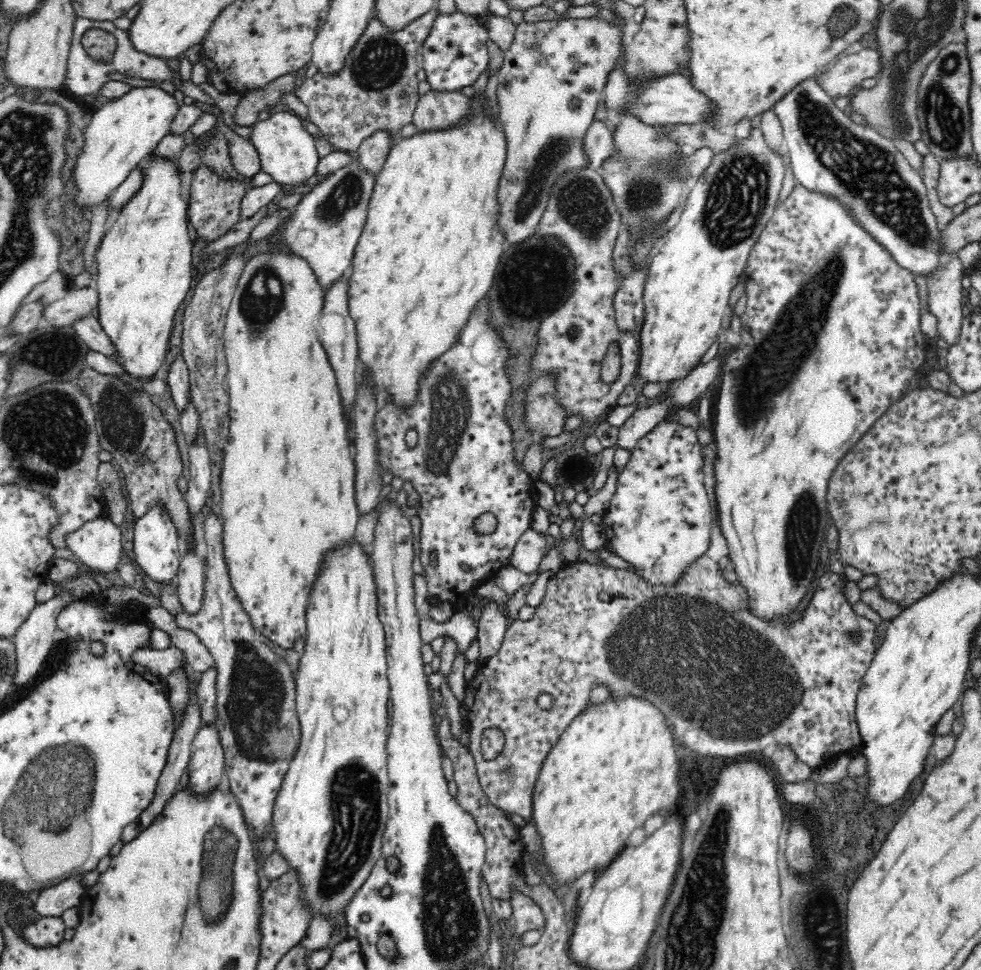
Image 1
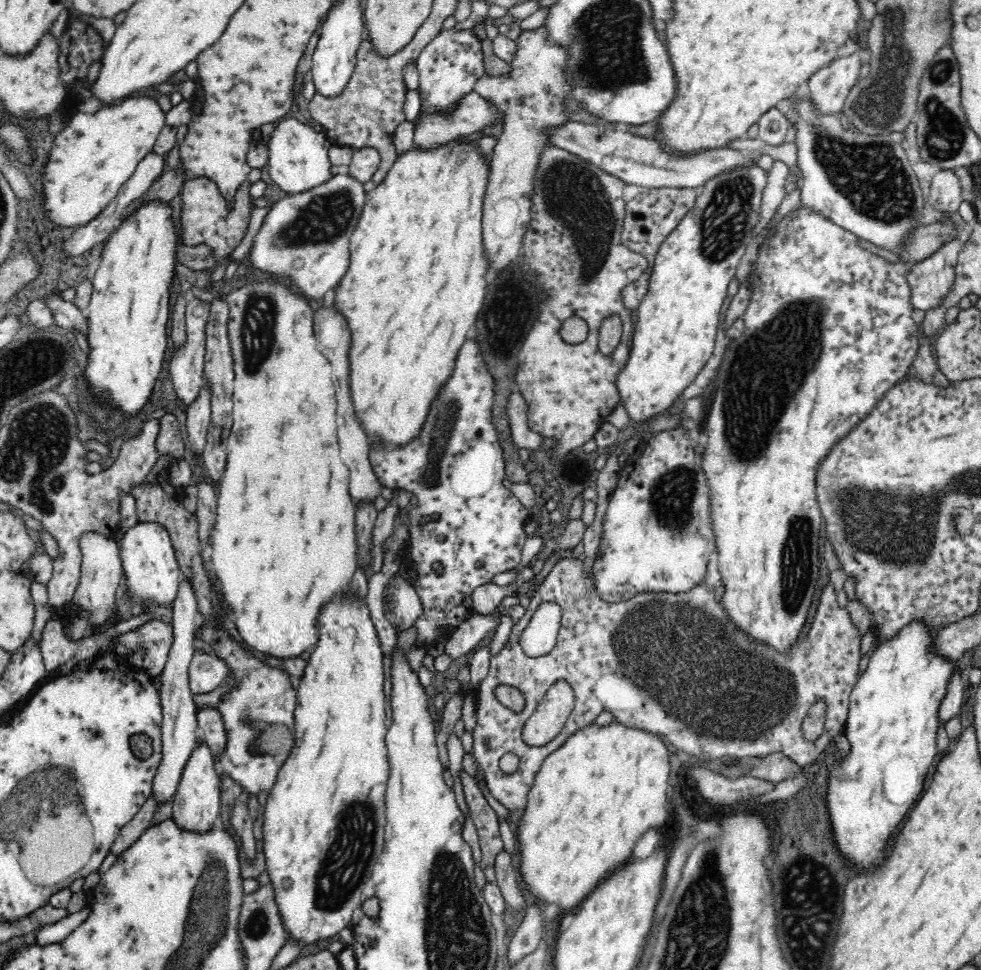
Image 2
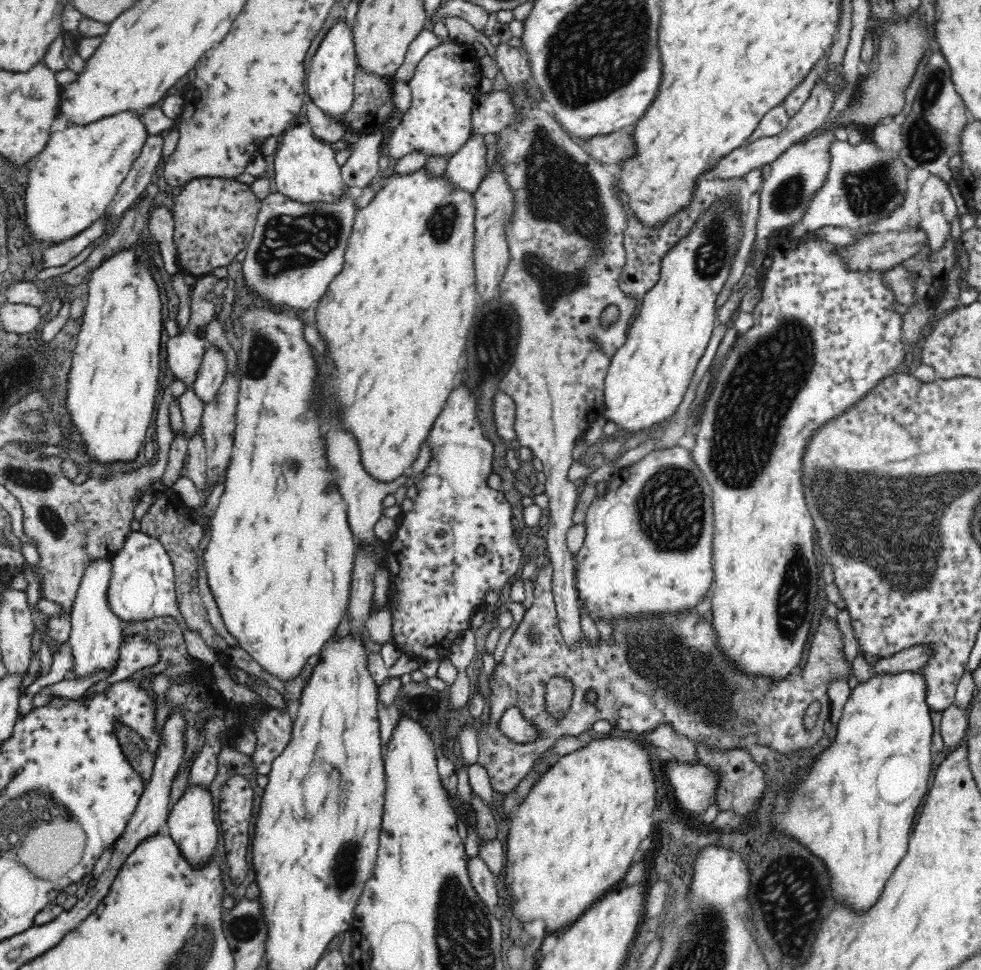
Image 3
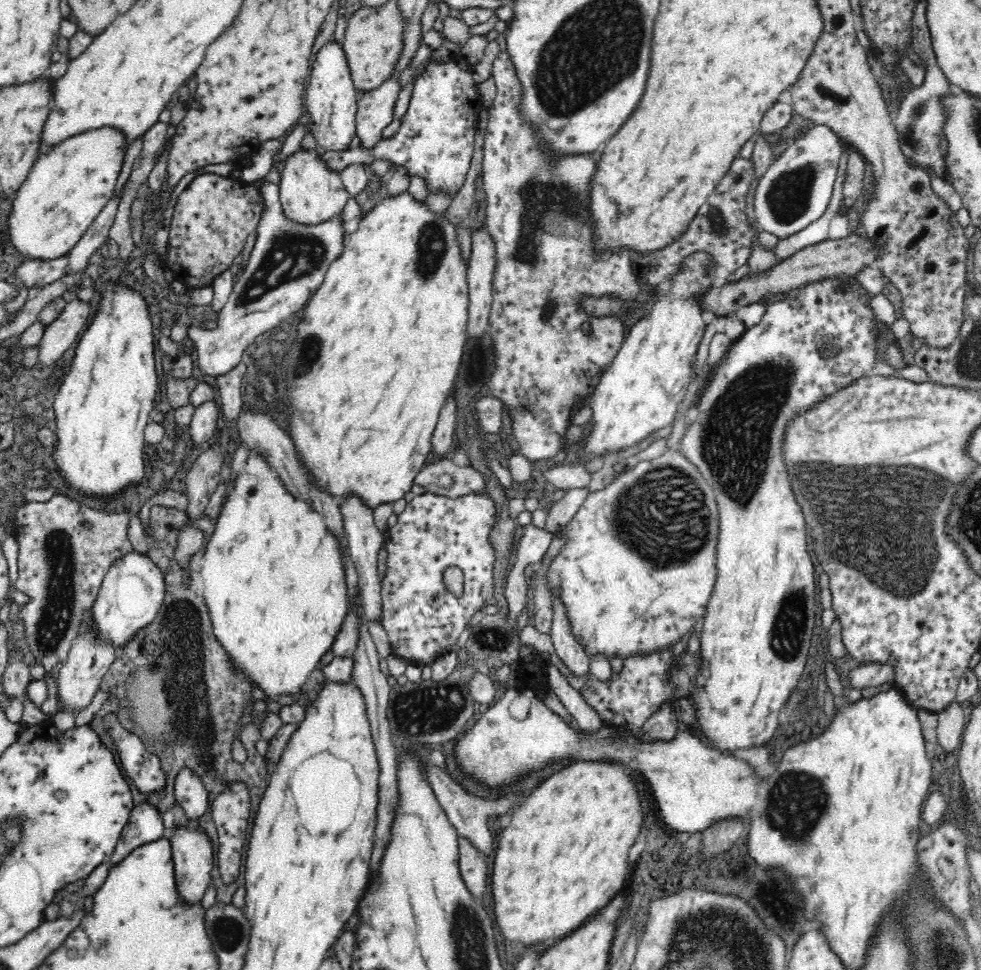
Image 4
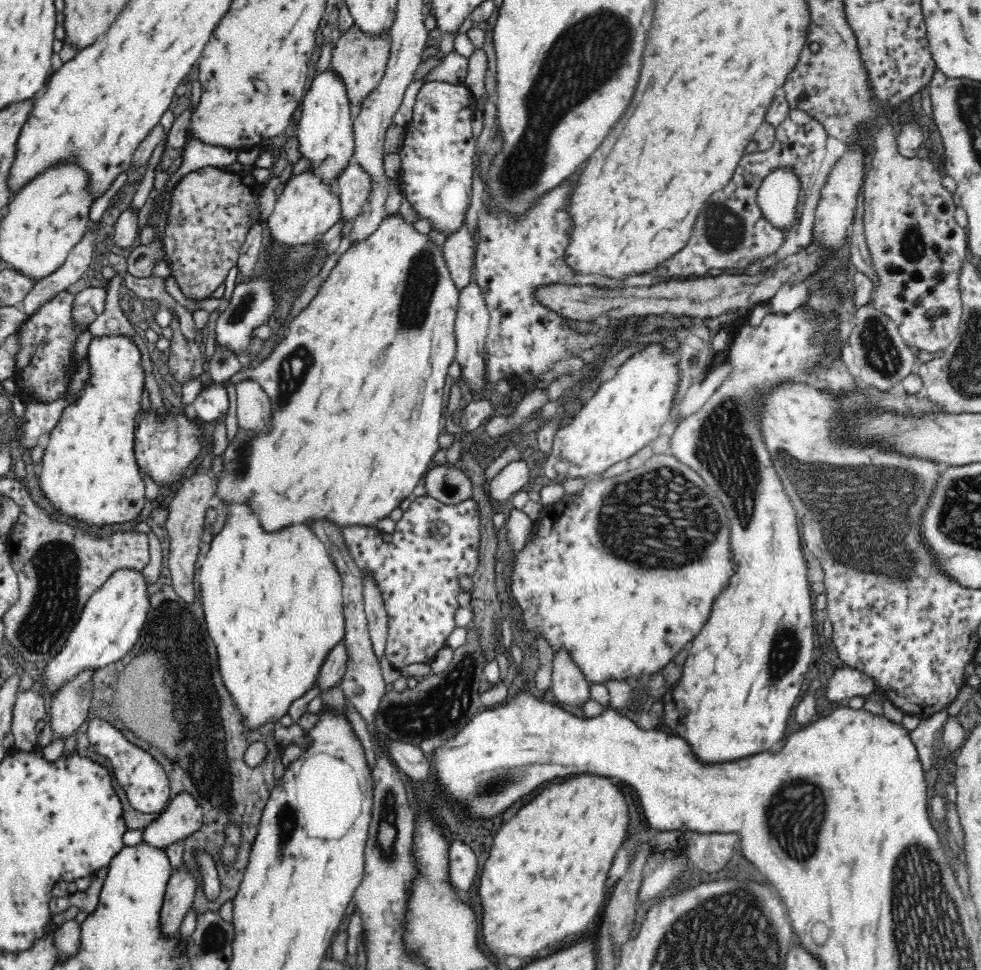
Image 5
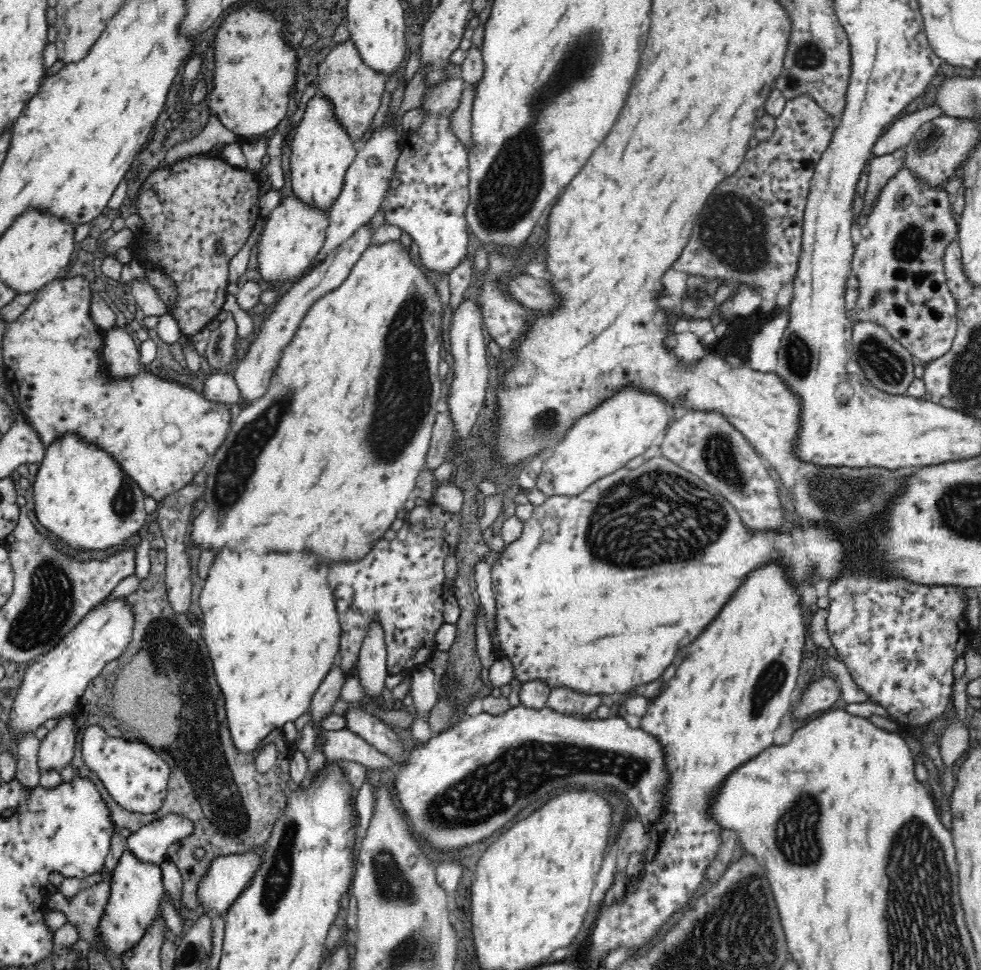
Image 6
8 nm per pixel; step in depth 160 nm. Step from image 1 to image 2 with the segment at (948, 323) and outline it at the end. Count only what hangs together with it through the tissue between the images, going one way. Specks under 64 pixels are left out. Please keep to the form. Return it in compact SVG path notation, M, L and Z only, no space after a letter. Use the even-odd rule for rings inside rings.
M958 239L952 240L936 255L913 264L911 270L906 272L915 309L928 311L944 306L954 288L962 246Z

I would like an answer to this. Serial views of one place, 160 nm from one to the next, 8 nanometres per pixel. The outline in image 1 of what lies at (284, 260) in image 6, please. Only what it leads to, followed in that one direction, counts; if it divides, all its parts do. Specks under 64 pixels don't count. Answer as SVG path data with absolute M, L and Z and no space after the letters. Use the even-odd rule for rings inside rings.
M276 112L270 118L250 125L248 140L258 153L262 172L270 174L276 182L300 186L316 172L320 157L316 151L315 140L306 130L304 120L292 112Z

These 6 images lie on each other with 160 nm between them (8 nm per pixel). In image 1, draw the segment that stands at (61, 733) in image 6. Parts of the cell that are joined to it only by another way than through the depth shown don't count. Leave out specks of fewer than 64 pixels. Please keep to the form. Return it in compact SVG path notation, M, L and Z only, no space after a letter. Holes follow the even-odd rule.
M108 516L96 518L66 536L66 546L92 572L109 576L120 562L121 528L109 520Z

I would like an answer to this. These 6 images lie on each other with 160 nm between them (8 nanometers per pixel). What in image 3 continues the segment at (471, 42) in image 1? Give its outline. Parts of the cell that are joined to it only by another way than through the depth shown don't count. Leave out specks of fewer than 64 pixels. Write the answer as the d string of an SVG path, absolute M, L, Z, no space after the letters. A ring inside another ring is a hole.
M446 40L441 46L430 50L414 68L414 74L409 80L411 88L412 102L410 109L403 114L400 125L393 128L380 140L378 155L388 156L389 160L396 161L411 152L426 153L428 157L445 157L447 162L454 156L466 141L474 134L472 130L472 112L478 95L479 82L483 77L480 74L479 64L474 64L472 60L466 58L466 52L462 46Z

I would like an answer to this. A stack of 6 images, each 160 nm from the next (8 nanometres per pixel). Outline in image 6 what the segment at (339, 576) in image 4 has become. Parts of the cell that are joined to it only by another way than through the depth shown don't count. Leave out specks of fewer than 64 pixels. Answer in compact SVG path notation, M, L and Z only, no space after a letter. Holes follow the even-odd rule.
M222 550L213 562L214 568L210 569L210 574L204 581L204 587L200 596L200 607L203 614L202 640L206 645L206 652L214 662L214 672L216 680L220 686L224 711L226 711L226 721L228 721L228 731L232 738L232 743L236 751L240 753L258 753L265 745L263 742L272 734L273 730L283 728L286 722L293 722L308 712L311 708L311 700L318 687L322 684L329 670L336 664L339 654L339 640L342 629L338 623L336 605L332 590L328 586L326 576L328 570L318 570L318 564L314 562L312 554L252 554L252 552L242 552L242 554L232 554L228 550Z

